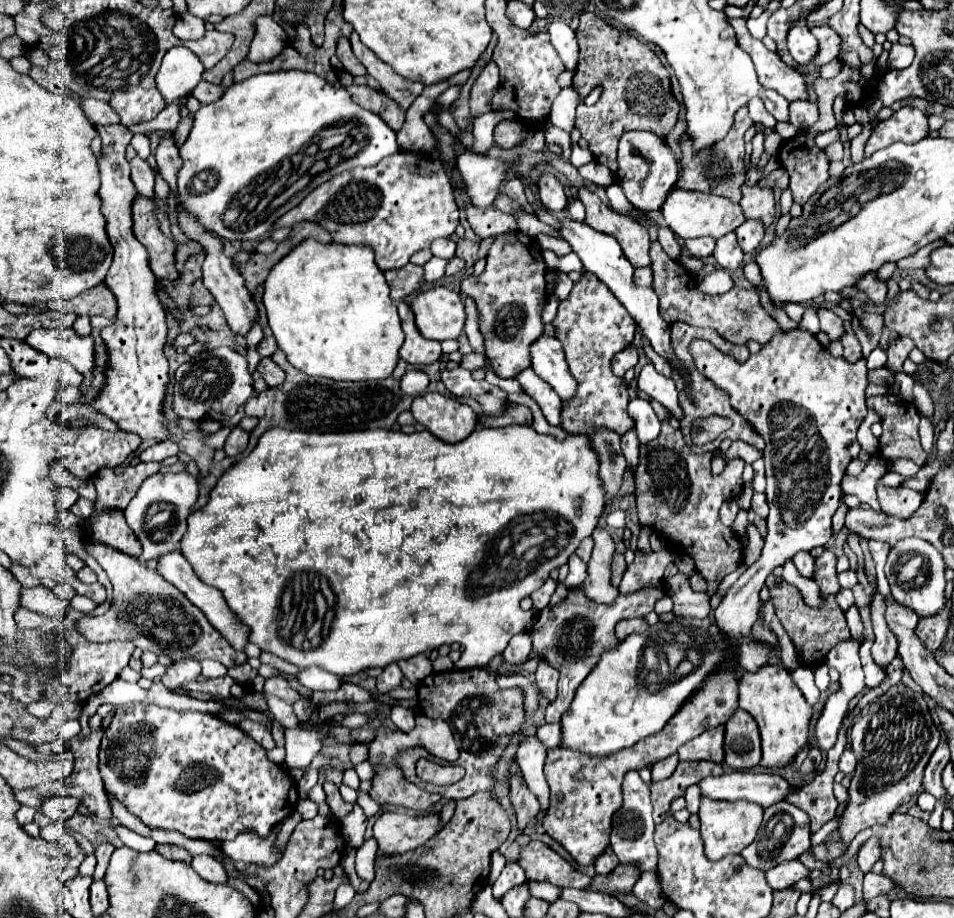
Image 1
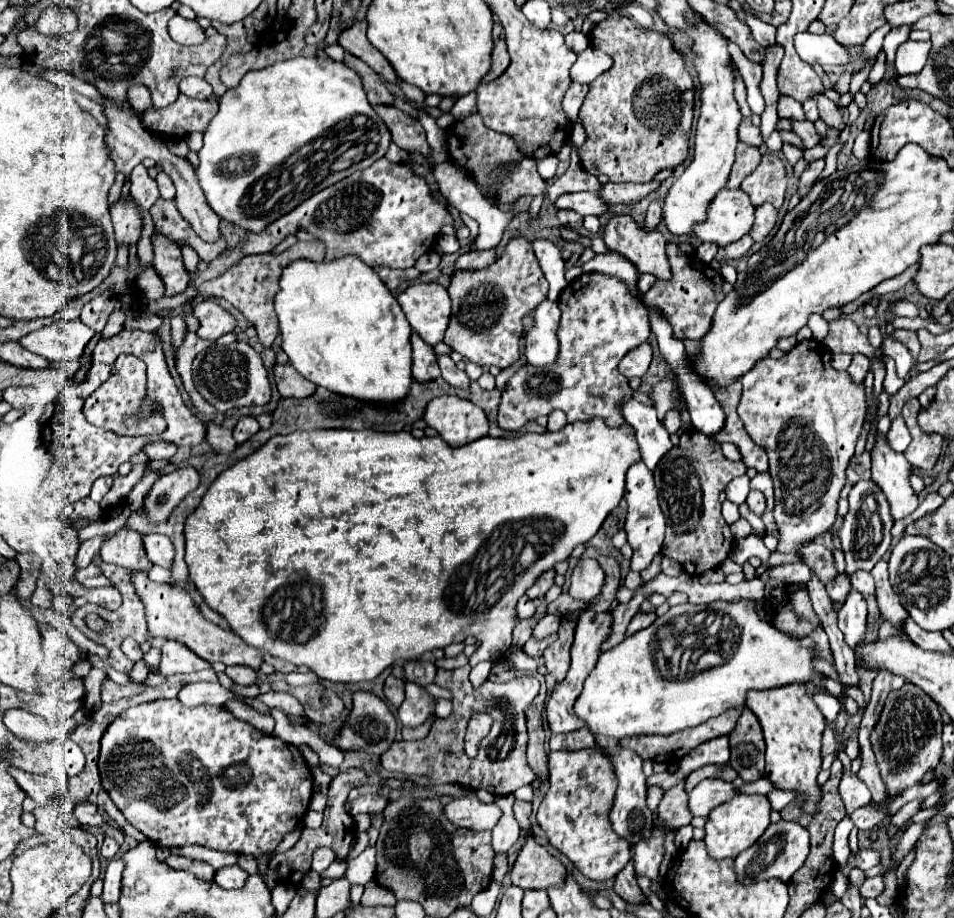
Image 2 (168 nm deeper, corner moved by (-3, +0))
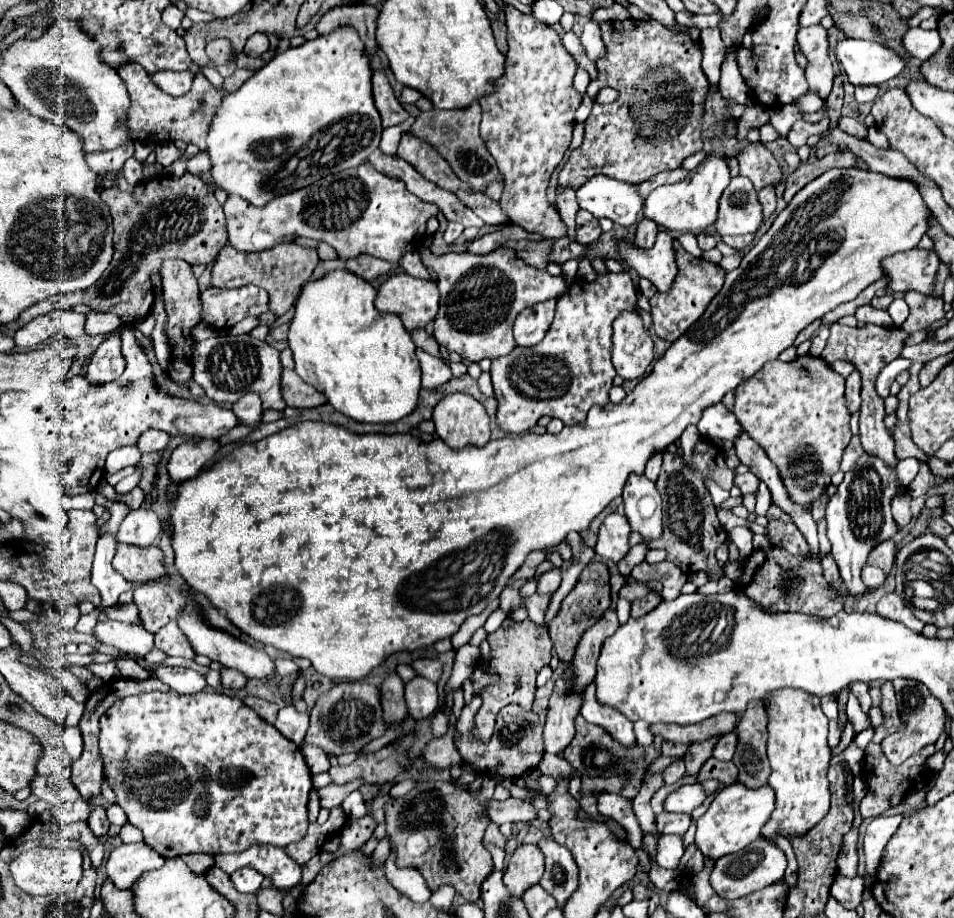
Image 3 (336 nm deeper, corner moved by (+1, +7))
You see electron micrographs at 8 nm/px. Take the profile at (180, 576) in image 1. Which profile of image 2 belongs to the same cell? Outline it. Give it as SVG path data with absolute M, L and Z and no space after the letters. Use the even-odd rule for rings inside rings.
M160 533L144 535L144 549L146 549L146 555L152 563L156 563L164 569L172 569L172 565L174 565L174 545L166 535L160 535Z

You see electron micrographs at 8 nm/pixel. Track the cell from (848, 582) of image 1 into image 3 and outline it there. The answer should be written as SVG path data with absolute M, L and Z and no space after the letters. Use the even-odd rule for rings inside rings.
M866 564L864 570L862 570L862 582L864 582L870 590L874 590L874 588L878 588L878 586L882 586L882 584L886 582L886 574L884 574L884 570Z

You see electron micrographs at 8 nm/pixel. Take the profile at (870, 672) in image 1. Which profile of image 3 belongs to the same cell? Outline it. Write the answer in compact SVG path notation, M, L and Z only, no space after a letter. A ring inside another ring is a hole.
M890 592L886 594L880 602L878 602L878 610L876 610L880 616L888 618L888 620L896 620L896 622L902 622L904 626L908 626L910 630L914 632L922 632L924 628L924 622L920 622L912 610L910 610L910 604L900 598L896 592Z

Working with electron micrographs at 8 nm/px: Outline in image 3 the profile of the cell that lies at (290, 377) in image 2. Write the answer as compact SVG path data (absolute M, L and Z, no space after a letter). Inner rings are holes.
M288 368L282 374L282 396L292 408L316 408L326 402L324 394L320 394L314 386L304 384L302 378Z

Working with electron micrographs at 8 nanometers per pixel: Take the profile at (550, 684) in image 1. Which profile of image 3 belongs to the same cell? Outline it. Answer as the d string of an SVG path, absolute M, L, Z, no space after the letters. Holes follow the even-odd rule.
M590 562L576 586L570 590L570 594L562 600L560 604L560 610L558 614L554 616L554 620L550 622L548 626L548 634L550 634L550 640L554 644L554 650L558 652L560 660L572 660L574 658L574 652L576 652L576 646L578 642L582 640L584 632L588 630L588 626L592 626L592 622L598 622L602 618L602 614L610 608L610 582L608 582L608 568L604 562Z

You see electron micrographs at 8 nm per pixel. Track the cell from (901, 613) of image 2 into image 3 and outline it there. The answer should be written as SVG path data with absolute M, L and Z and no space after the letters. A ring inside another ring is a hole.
M890 538L888 542L880 542L880 546L876 546L870 554L868 554L868 564L882 568L884 572L890 572L892 564L894 564L894 554L896 554L896 544Z

